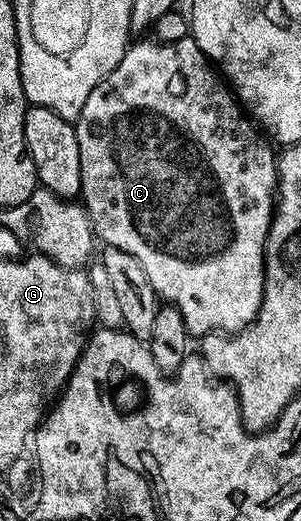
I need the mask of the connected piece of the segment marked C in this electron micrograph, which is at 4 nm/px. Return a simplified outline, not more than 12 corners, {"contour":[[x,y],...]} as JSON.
{"contour":[[193,39],[73,122],[97,240],[186,330],[264,295],[275,146]]}

